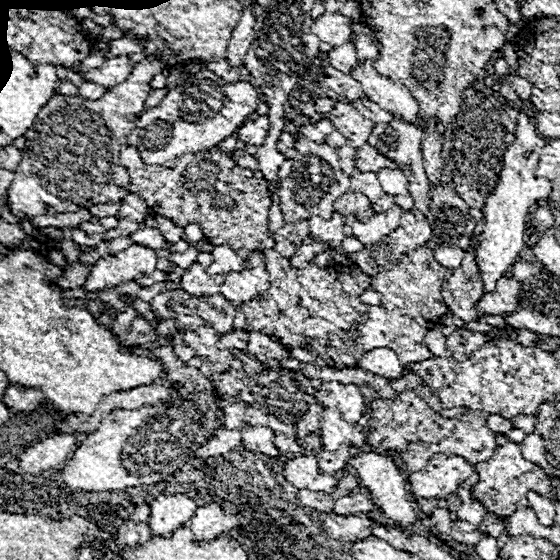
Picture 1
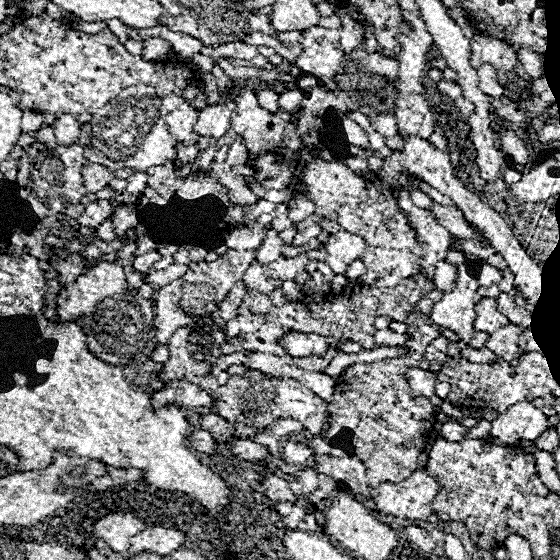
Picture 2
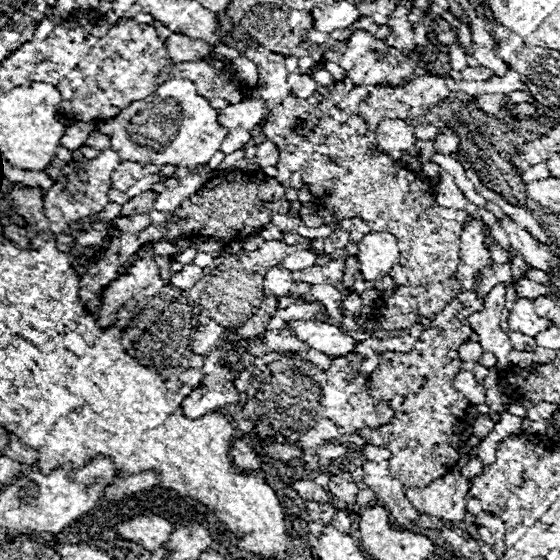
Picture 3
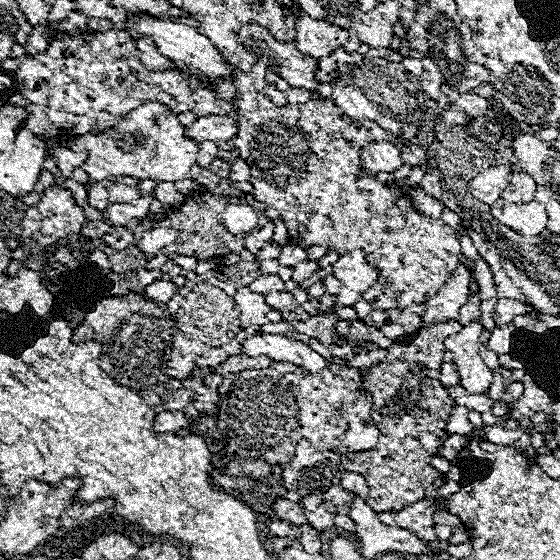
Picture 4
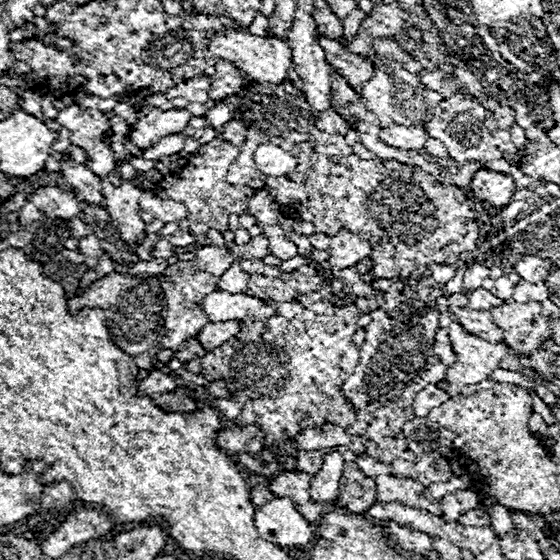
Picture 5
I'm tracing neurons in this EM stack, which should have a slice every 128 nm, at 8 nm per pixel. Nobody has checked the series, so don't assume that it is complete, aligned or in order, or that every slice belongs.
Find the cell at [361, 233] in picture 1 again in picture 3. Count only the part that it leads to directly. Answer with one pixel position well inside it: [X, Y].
[378, 252]

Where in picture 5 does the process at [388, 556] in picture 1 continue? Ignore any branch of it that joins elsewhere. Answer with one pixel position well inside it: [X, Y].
[278, 522]

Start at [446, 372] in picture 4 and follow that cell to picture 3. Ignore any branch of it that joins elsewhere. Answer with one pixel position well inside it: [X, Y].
[471, 352]

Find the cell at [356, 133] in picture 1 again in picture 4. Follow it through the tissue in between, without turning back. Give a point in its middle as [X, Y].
[385, 157]

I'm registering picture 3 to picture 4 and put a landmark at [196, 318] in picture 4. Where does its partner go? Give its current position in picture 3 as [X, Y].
[221, 302]

